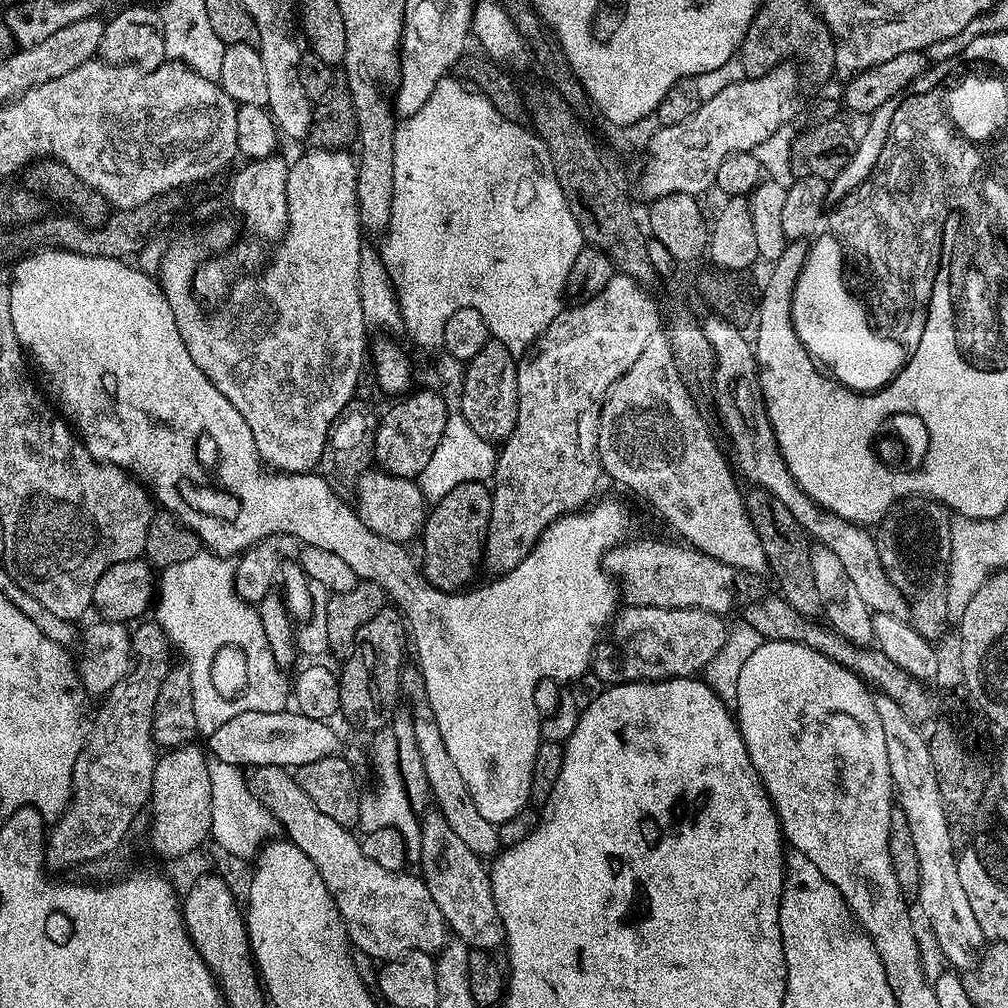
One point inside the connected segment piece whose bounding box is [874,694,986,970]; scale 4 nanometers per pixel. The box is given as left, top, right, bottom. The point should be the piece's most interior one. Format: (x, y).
(955, 927)

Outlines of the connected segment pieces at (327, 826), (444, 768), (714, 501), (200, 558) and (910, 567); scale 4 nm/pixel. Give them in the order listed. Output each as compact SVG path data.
M253 767L250 787L272 813L283 835L318 866L318 874L322 874L322 882L326 882L326 890L330 890L330 898L338 906L351 947L357 953L365 952L379 962L398 960L410 952L439 953L449 939L450 929L442 910L438 910L438 902L434 902L419 875L411 876L408 870L386 870L386 866L378 866L378 862L366 858L360 840L334 822L334 818L322 814L287 767Z
M408 666L400 673L400 686L405 697L413 696L420 700L414 711L414 742L418 742L418 750L422 753L422 763L426 769L426 778L430 781L432 800L435 807L449 823L450 830L474 850L474 854L481 858L492 858L501 851L500 833L497 825L486 822L482 814L478 814L478 806L474 806L474 798L466 790L466 782L462 782L462 774L458 774L458 766L450 759L450 753L446 751L446 742L442 742L442 730L438 730L438 722L432 716L432 711L424 695L424 680L420 677L420 669L416 666Z
M667 335L650 338L634 366L618 378L604 400L598 426L598 458L603 475L641 496L681 536L677 536L681 541L718 562L757 578L763 577L766 572L764 551L744 505L745 493L736 485L737 477L729 457L720 453L711 430L704 425L692 400L695 400L693 393L688 391L680 376Z
M201 550L194 554L194 558L186 558L186 562L178 562L163 569L158 576L154 620L167 634L169 645L185 656L181 657L190 670L196 730L200 734L212 733L228 719L242 714L243 711L279 711L290 700L289 677L284 677L285 669L272 652L266 630L262 630L262 622L255 607L236 593L235 568L235 563L229 557Z
M908 498L893 507L874 532L878 558L882 558L890 582L904 595L912 627L933 642L950 627L946 610L952 526L949 516L949 509L938 500Z

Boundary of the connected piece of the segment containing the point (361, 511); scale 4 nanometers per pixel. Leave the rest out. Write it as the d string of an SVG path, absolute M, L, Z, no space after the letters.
M367 470L355 478L356 513L374 530L374 534L382 534L382 538L390 538L394 542L407 545L424 531L424 521L430 511L426 497L419 483L407 476L391 476L388 472Z

